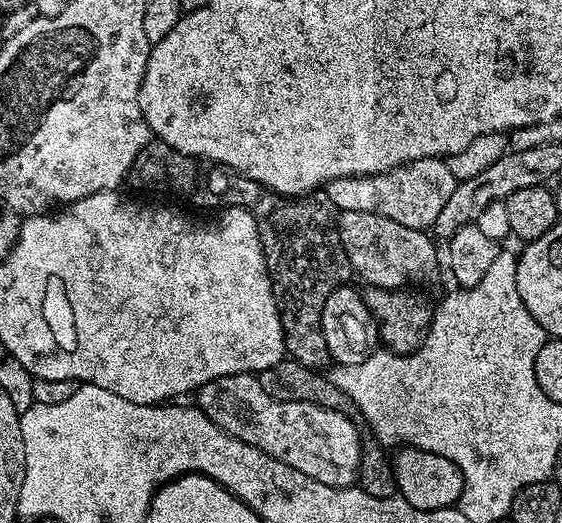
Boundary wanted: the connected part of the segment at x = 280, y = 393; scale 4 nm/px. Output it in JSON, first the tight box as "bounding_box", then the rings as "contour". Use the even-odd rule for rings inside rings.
{"bounding_box":[258,359,398,499],"contour":[[[291,359],[274,363],[274,367],[266,367],[266,371],[262,371],[258,376],[262,383],[262,391],[266,391],[266,395],[270,395],[274,399],[314,403],[318,407],[326,407],[330,411],[349,417],[358,431],[358,439],[360,440],[359,488],[363,489],[366,495],[374,495],[378,499],[397,496],[398,490],[390,453],[380,446],[381,434],[372,429],[370,423],[366,423],[366,419],[360,414],[358,407],[354,407],[354,399],[350,399],[350,395],[346,395],[346,391],[342,391],[334,383],[330,383],[328,376],[321,370],[311,369]]]}

